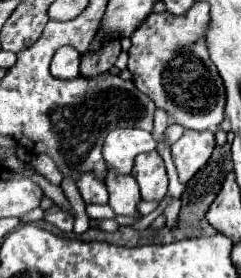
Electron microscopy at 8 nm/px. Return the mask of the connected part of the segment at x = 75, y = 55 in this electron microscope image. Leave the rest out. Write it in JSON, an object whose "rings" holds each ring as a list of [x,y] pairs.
{"rings":[[[63,46],[55,52],[51,60],[51,76],[57,80],[73,80],[79,74],[81,54],[69,46]]]}

